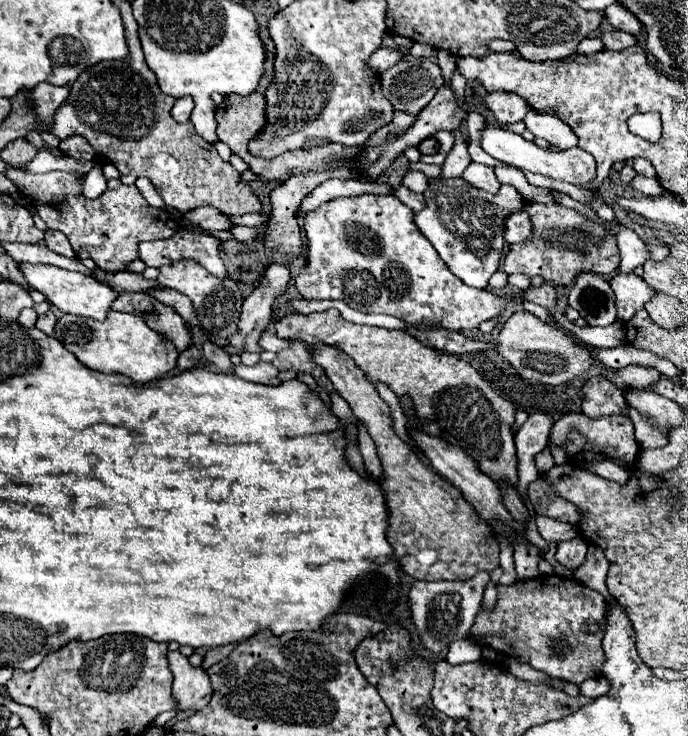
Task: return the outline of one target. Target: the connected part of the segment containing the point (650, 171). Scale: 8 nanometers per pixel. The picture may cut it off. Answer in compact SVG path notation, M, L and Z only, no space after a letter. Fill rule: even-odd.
M636 158L632 166L634 166L634 170L636 170L640 176L650 176L650 178L654 178L654 176L656 176L654 166L652 166L646 158Z

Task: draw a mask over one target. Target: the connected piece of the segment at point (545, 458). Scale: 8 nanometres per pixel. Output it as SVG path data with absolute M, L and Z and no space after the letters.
M544 450L544 452L540 452L540 454L536 456L536 466L538 466L538 470L540 470L542 474L548 472L548 470L554 466L554 458L552 458L550 450Z

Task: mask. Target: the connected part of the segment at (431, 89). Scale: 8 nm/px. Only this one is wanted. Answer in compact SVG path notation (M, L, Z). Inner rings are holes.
M402 60L382 72L380 80L394 110L408 114L420 112L444 84L440 66L430 60Z

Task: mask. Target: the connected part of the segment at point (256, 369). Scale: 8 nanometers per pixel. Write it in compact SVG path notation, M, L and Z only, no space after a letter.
M258 362L254 366L238 364L238 366L232 368L232 374L242 378L242 380L256 380L258 384L268 384L268 386L280 384L278 370L272 364L268 364L268 362Z

